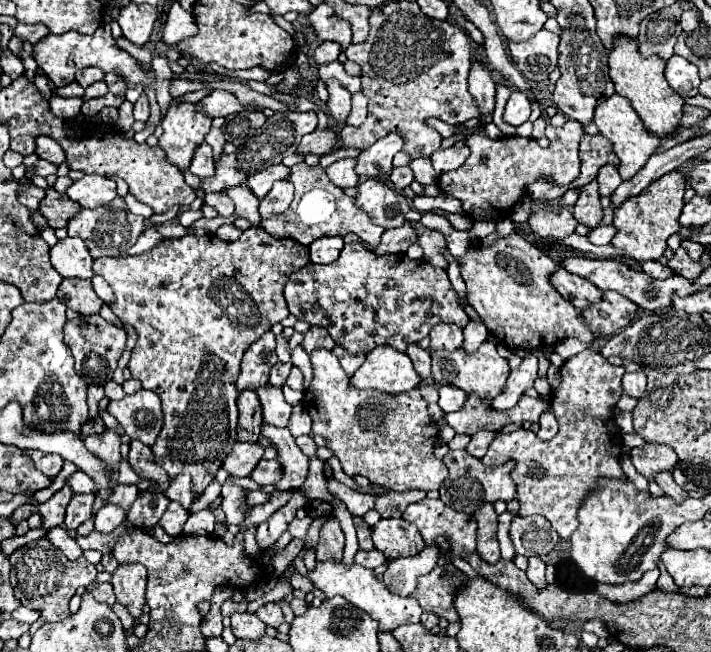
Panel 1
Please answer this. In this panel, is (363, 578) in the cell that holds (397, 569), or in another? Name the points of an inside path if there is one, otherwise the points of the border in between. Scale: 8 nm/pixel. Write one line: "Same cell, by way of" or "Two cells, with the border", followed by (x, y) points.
Two cells, with the border (383, 582), (397, 595), (403, 597), (412, 595)

